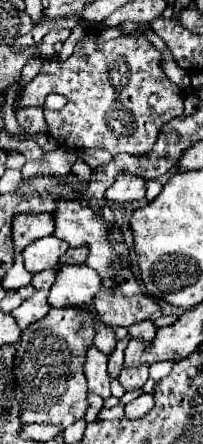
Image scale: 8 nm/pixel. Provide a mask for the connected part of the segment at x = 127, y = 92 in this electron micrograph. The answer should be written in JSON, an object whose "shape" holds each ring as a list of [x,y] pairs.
{"shape":[[[86,34],[77,44],[84,44],[82,53],[70,57],[66,61],[48,60],[41,67],[40,72],[24,89],[20,97],[20,107],[42,107],[46,95],[58,93],[68,99],[68,103],[60,111],[44,109],[46,123],[50,127],[48,135],[54,137],[60,145],[68,149],[106,149],[112,157],[120,153],[128,153],[134,157],[148,155],[156,143],[156,135],[162,125],[172,121],[174,117],[182,115],[184,109],[184,95],[178,85],[166,79],[164,71],[160,69],[160,51],[144,35],[122,35],[114,41],[106,41],[97,47],[95,35]]]}

